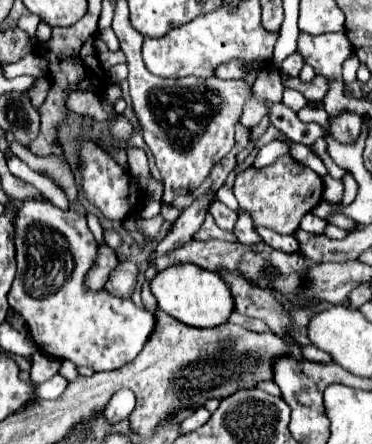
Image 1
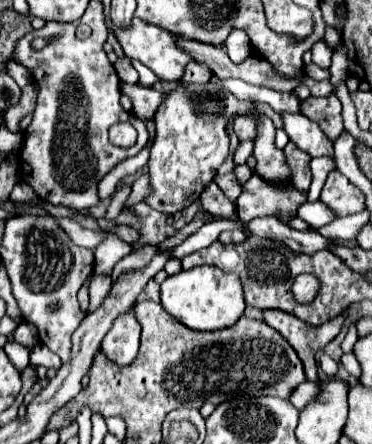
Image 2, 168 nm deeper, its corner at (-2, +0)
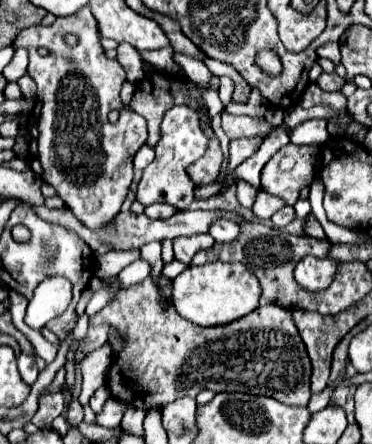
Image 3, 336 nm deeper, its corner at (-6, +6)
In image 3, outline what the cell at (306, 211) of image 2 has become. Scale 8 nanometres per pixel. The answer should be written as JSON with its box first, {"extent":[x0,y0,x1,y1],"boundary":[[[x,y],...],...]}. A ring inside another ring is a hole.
{"extent":[252,190,286,220],"boundary":[[[260,190],[258,196],[256,196],[256,202],[254,202],[254,206],[252,206],[252,212],[254,212],[254,216],[260,218],[260,220],[270,220],[272,214],[278,212],[280,208],[284,208],[284,206],[286,206],[284,200],[276,198],[276,196],[270,196],[268,192]]]}

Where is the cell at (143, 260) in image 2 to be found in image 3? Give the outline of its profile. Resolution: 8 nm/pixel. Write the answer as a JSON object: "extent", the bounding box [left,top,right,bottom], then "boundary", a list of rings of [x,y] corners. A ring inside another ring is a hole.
{"extent":[90,278,312,408],"boundary":[[[146,278],[144,282],[122,290],[112,304],[104,306],[96,316],[90,318],[90,326],[98,324],[118,326],[128,336],[128,346],[114,356],[114,364],[108,372],[108,386],[114,398],[136,408],[162,408],[164,404],[182,396],[196,398],[196,394],[204,388],[214,392],[248,392],[254,396],[272,396],[274,400],[288,406],[306,406],[310,400],[312,364],[292,320],[292,310],[284,310],[282,306],[258,306],[254,312],[232,324],[202,328],[184,320],[172,306],[164,310],[156,284]]]}

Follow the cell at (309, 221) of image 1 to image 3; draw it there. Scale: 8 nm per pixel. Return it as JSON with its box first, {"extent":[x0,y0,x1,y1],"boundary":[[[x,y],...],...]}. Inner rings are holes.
{"extent":[272,206,294,228],"boundary":[[[284,206],[282,210],[278,210],[278,212],[272,216],[272,222],[274,222],[274,226],[278,226],[278,228],[290,224],[292,220],[294,220],[294,208],[290,208],[290,206]]]}

